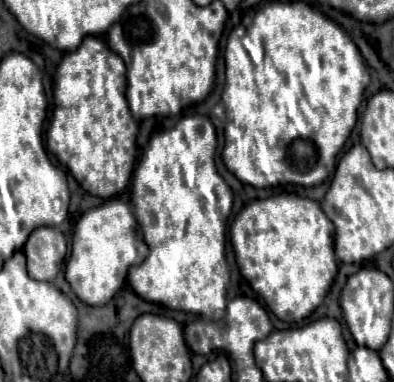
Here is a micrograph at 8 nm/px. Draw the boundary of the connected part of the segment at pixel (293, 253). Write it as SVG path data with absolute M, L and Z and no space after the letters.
M278 194L266 200L254 200L232 222L230 242L240 274L266 302L270 312L284 322L300 322L308 318L320 306L338 274L338 262L334 254L334 224L330 224L320 204L310 198L302 198L296 194Z

